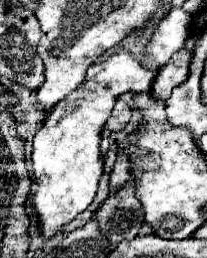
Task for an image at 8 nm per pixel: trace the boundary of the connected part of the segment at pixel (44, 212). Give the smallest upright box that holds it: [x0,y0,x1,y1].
[32,52,154,240]

